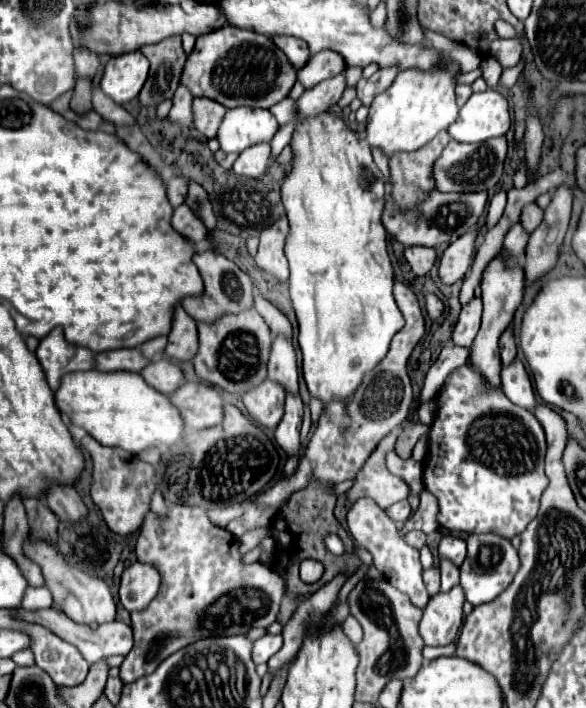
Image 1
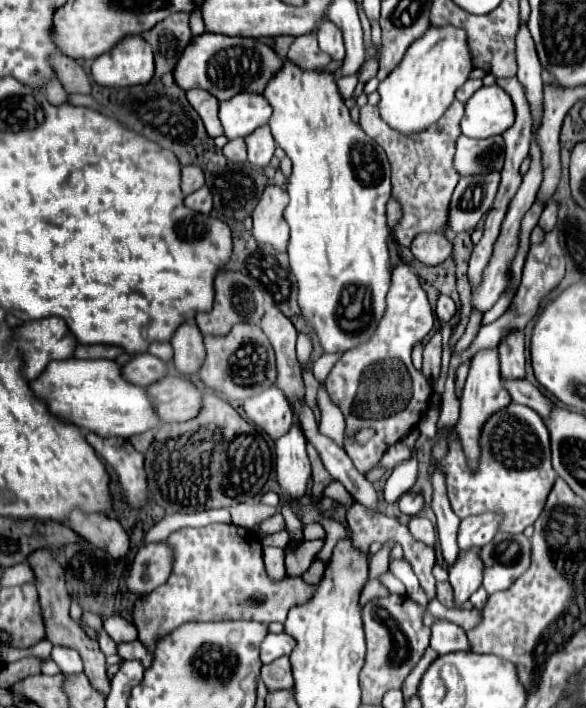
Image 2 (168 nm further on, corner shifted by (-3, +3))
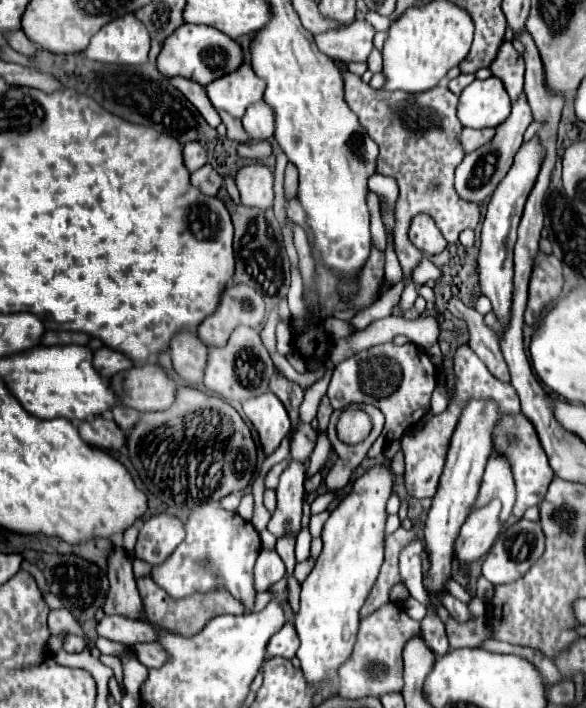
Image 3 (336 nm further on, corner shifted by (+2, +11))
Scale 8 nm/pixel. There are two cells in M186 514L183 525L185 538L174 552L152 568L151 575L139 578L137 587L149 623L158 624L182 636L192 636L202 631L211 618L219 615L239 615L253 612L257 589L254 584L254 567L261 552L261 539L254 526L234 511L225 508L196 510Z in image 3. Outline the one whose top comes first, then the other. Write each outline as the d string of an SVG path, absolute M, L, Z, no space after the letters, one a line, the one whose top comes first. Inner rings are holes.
M212 508L212 510L196 510L192 514L186 514L183 525L185 538L174 549L174 552L159 564L152 568L151 578L160 588L167 592L174 600L181 600L198 593L208 593L213 590L226 590L231 596L244 606L245 611L253 612L256 602L257 589L254 584L254 567L257 556L261 552L261 539L254 526L244 520L234 511L226 511L225 508Z
M151 575L139 578L137 587L149 623L158 624L158 626L162 626L162 629L176 632L182 636L192 636L202 631L202 627L215 616L245 613L244 606L226 590L213 590L212 592L198 593L198 595L181 598L181 600L174 600L168 596L164 589L153 582Z

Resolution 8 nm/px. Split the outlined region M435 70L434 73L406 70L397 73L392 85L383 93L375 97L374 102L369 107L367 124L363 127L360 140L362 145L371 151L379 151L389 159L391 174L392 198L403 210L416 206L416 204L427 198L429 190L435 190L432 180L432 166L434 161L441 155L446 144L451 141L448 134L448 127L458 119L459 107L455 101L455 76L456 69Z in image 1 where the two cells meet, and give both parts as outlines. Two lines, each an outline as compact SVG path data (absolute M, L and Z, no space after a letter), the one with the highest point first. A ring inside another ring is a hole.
M456 69L435 70L434 73L406 70L397 73L392 85L375 97L369 107L367 124L360 140L371 151L379 151L387 159L397 154L408 154L432 142L440 131L447 130L458 119L455 101Z
M448 130L440 131L420 150L389 159L392 198L403 210L416 206L427 198L429 190L435 190L432 166L449 141Z

